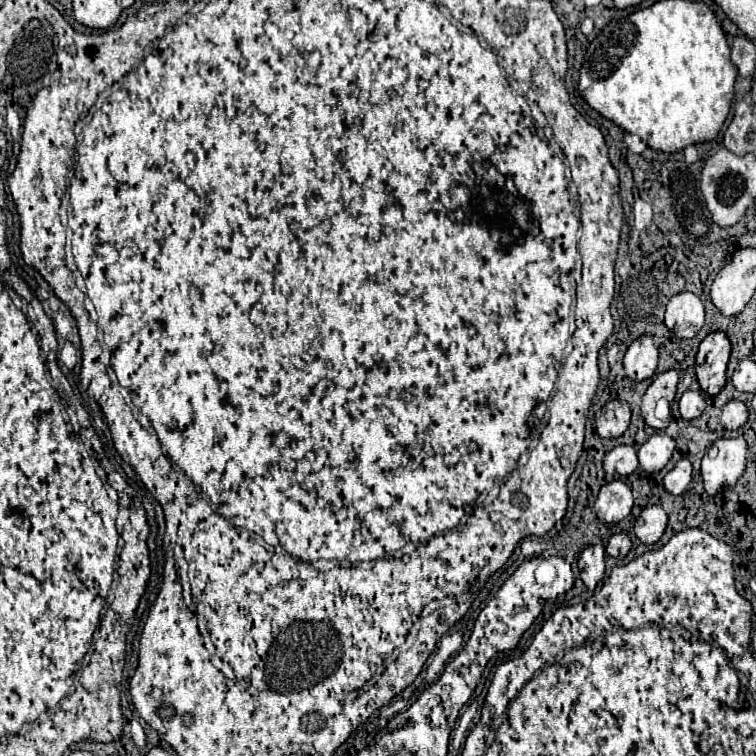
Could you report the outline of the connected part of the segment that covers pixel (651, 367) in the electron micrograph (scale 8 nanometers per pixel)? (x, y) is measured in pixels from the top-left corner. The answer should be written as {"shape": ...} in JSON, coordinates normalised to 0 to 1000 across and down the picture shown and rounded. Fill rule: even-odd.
{"shape":[[[860,444],[841,447],[825,471],[825,489],[833,503],[854,503],[868,492],[870,484],[870,460]]]}

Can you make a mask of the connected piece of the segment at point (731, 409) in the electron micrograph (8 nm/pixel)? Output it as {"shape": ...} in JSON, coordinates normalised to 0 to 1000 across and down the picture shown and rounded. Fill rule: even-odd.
{"shape":[[[966,529],[955,540],[952,556],[955,556],[955,563],[960,569],[974,569],[974,566],[984,563],[987,556],[989,556],[989,540],[987,540],[987,534],[981,529]]]}

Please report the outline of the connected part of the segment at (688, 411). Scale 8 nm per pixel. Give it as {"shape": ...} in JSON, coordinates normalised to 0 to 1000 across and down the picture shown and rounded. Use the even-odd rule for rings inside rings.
{"shape":[[[907,516],[899,526],[899,550],[905,556],[918,556],[923,553],[931,542],[934,542],[934,526],[929,519],[921,519],[921,516]]]}

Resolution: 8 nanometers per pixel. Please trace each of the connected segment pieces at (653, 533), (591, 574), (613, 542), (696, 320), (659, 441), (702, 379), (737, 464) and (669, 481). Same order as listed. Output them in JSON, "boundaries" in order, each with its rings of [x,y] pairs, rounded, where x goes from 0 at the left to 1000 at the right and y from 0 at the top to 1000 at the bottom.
{"boundaries":[[[[854,669],[841,688],[839,704],[852,720],[868,720],[881,701],[881,690],[884,683],[876,669]]],[[[786,720],[786,722],[778,722],[770,728],[767,733],[767,741],[765,741],[765,749],[767,749],[767,765],[770,770],[778,775],[778,780],[786,780],[788,772],[796,767],[799,762],[799,722],[796,720]]],[[[820,704],[820,706],[812,706],[807,714],[804,714],[804,722],[802,722],[802,733],[810,735],[810,738],[817,738],[817,735],[828,735],[836,725],[836,717],[833,717],[833,709],[828,704]]],[[[899,386],[881,405],[881,431],[897,447],[918,447],[931,429],[931,402],[915,386]]],[[[868,571],[862,574],[844,595],[844,608],[847,608],[847,616],[854,622],[854,624],[870,624],[876,622],[889,598],[894,593],[894,582],[878,571]]],[[[939,439],[921,468],[921,500],[926,513],[939,524],[947,524],[960,508],[960,484],[968,466],[968,452],[960,439]]],[[[981,577],[950,579],[937,593],[937,601],[929,606],[929,635],[939,656],[968,646],[984,627],[987,595],[987,582]]],[[[905,603],[894,611],[894,616],[878,630],[878,646],[886,651],[886,653],[902,653],[907,648],[907,643],[913,640],[915,635],[915,614],[913,608]]]]}

